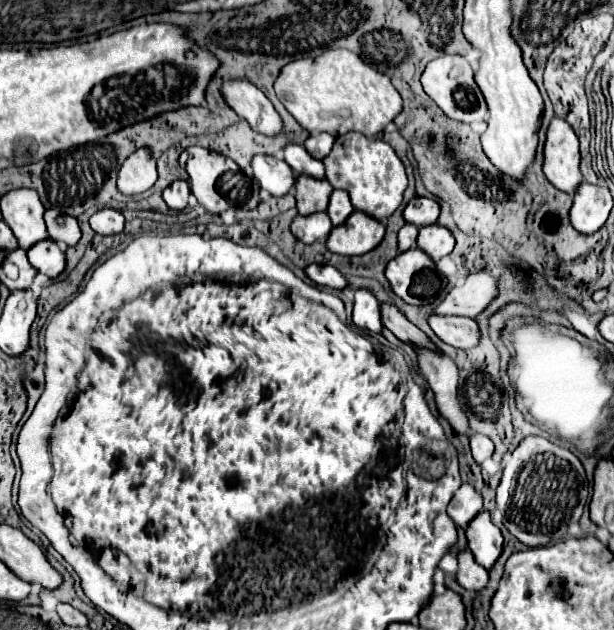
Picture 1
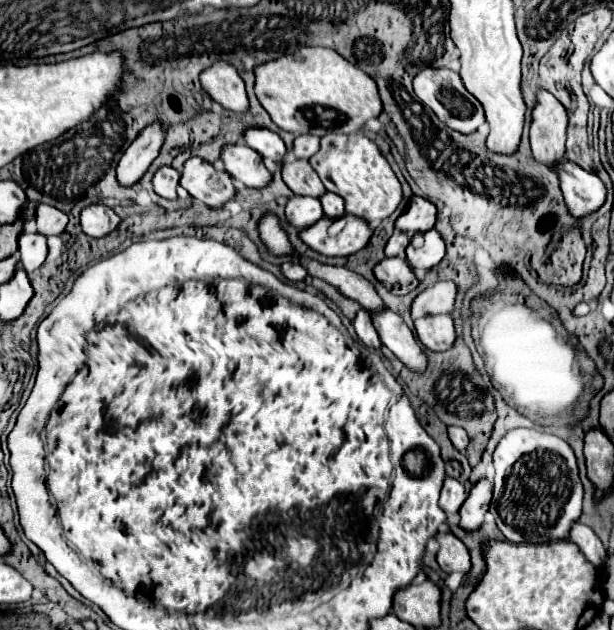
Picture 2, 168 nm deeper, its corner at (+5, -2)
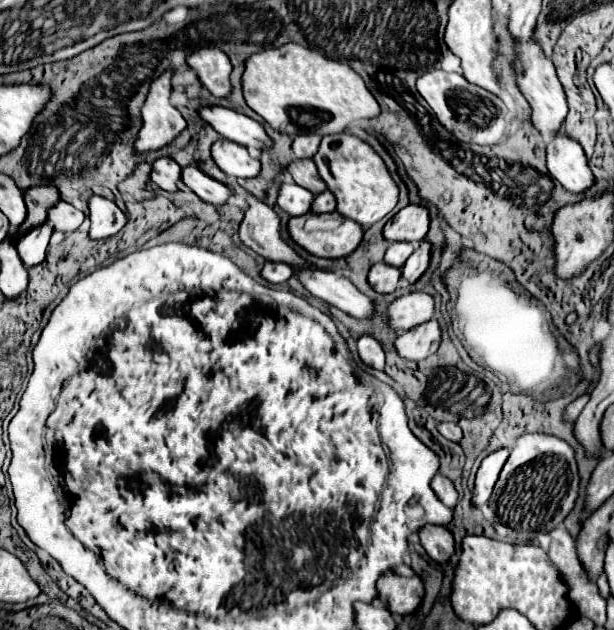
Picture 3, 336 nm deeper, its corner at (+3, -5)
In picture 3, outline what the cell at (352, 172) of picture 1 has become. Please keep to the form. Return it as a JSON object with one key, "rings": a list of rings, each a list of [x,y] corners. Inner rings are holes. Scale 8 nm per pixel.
{"rings":[[[347,132],[325,136],[313,160],[327,188],[337,198],[337,212],[361,224],[365,230],[371,228],[381,218],[385,218],[397,206],[399,186],[391,178],[383,158],[367,142],[359,140],[357,136],[351,136]]]}

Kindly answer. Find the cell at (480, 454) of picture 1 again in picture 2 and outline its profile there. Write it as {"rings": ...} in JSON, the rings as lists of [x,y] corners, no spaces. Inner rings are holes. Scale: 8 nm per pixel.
{"rings":[[[449,427],[449,439],[451,439],[451,443],[463,453],[465,449],[467,449],[467,445],[469,445],[469,437],[467,437],[467,433],[465,433],[465,429],[461,429],[461,427]]]}

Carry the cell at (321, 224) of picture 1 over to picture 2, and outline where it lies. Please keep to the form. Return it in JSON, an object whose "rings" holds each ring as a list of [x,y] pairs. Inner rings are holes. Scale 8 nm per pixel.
{"rings":[[[293,195],[291,199],[287,199],[285,217],[287,217],[287,221],[291,225],[297,227],[297,231],[301,231],[307,225],[313,225],[317,219],[321,219],[323,217],[323,209],[321,209],[319,199],[315,199],[315,197]]]}

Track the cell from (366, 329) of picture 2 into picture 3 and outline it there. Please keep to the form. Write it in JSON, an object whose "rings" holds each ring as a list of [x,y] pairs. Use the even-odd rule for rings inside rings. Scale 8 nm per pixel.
{"rings":[[[361,336],[357,340],[357,350],[359,350],[361,360],[367,366],[377,368],[377,370],[383,370],[383,366],[385,366],[385,352],[383,352],[381,344],[373,336]]]}

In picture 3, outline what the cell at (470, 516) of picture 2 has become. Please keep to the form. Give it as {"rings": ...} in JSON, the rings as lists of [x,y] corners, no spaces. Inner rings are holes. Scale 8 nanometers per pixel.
{"rings":[[[503,448],[503,450],[497,450],[497,452],[491,452],[479,466],[477,470],[477,478],[475,478],[475,494],[473,494],[473,506],[481,508],[483,504],[487,504],[489,496],[491,496],[491,490],[497,482],[497,476],[505,464],[509,456],[509,448]]]}

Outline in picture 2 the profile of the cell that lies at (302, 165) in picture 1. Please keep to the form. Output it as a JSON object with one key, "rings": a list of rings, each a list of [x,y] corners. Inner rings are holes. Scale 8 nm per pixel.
{"rings":[[[251,127],[251,129],[243,131],[243,141],[251,149],[255,149],[261,157],[265,157],[273,163],[283,161],[285,143],[275,131],[269,131],[265,127]]]}

